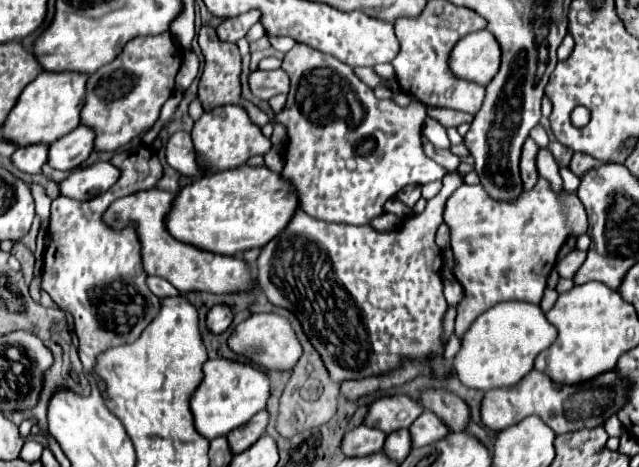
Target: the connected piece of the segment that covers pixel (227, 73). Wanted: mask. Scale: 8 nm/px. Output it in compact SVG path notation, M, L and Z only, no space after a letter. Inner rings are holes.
M202 27L200 29L200 47L204 53L204 73L202 73L200 85L198 85L198 99L204 107L204 111L210 111L220 105L238 105L238 107L246 109L246 113L254 125L264 127L268 123L268 115L264 111L260 111L256 105L252 105L250 101L240 97L242 61L240 61L240 51L238 51L236 43L224 43L218 39L218 35L212 27Z

